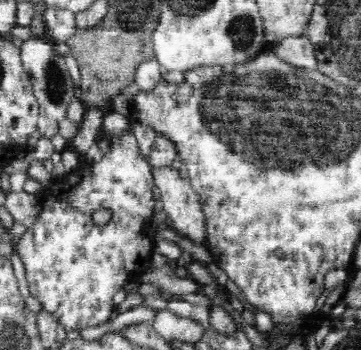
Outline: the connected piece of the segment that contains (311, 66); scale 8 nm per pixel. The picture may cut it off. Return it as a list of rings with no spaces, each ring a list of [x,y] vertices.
[[[307,36],[282,41],[273,52],[295,67],[307,72],[320,72],[317,52]]]

